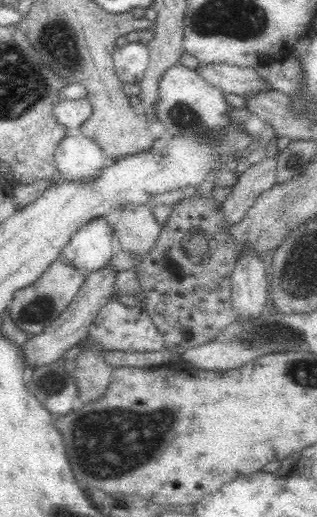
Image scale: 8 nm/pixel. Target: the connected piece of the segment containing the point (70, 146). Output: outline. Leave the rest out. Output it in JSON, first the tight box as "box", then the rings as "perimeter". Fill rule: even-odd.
{"box":[54,132,109,182],"perimeter":[[[78,132],[63,137],[55,149],[54,157],[64,181],[76,182],[95,180],[109,161],[93,139]]]}

